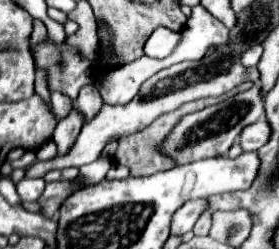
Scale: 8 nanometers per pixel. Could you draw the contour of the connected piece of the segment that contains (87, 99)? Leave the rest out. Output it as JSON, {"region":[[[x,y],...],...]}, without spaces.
{"region":[[[89,84],[89,86],[81,88],[81,92],[79,92],[77,100],[73,102],[73,106],[85,114],[85,122],[87,122],[87,120],[91,120],[101,110],[103,98],[101,98],[99,90],[93,84]]]}

